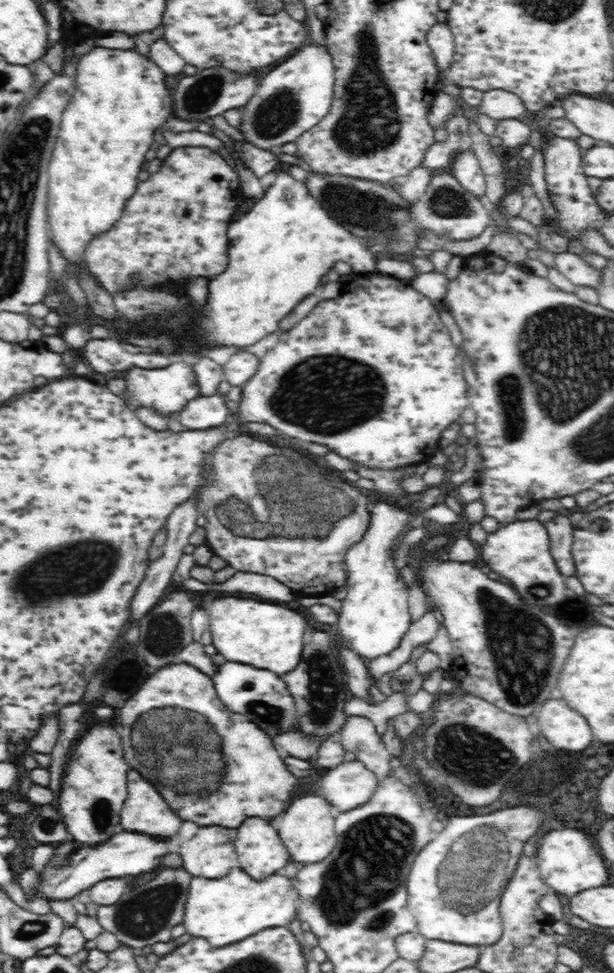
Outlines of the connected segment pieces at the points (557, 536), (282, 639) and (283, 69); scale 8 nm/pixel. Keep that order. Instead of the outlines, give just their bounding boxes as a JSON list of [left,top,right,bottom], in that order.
[[546,515,576,576],[206,596,312,677],[238,44,335,149]]

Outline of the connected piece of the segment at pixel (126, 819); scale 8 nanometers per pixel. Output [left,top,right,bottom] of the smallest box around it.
[119,769,182,843]

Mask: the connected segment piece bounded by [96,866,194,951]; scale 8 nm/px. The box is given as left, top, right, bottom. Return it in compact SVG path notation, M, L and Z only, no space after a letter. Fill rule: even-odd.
M164 866L154 880L141 886L129 887L114 904L98 907L96 919L106 932L112 932L116 936L120 944L134 951L159 943L170 943L174 941L172 930L182 924L193 878L183 867Z

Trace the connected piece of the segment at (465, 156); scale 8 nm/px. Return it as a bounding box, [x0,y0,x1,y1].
[452,150,488,202]

